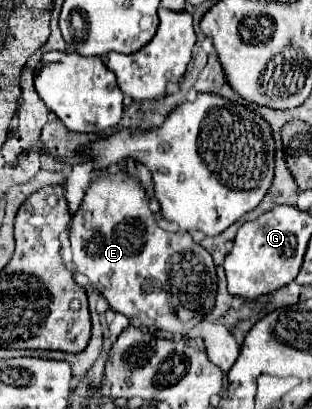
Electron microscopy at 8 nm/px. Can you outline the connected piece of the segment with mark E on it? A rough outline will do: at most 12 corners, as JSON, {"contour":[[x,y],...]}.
{"contour":[[125,170],[93,180],[73,262],[143,328],[187,334],[217,274]]}

